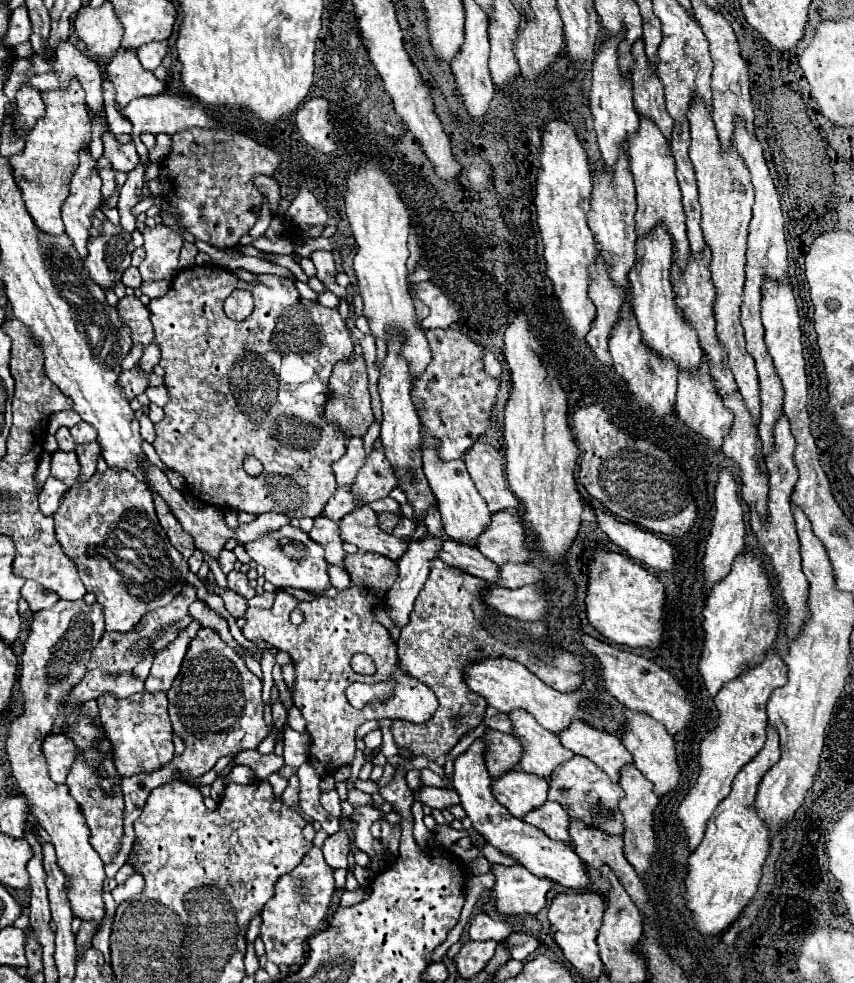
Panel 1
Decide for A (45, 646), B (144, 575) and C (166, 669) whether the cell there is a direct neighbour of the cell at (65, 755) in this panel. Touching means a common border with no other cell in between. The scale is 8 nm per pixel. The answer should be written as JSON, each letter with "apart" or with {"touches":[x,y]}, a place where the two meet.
{"A":{"touches":[47,763]},"B":"apart","C":"apart"}

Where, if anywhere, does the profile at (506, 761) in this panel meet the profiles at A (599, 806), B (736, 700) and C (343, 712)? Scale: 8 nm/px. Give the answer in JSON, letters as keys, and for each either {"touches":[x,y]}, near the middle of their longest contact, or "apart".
{"A":"apart","B":"apart","C":"apart"}

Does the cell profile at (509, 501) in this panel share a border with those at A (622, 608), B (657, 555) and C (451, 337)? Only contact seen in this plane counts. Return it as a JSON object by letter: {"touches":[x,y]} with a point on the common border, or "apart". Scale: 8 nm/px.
{"A":"apart","B":"apart","C":{"touches":[472,446]}}

